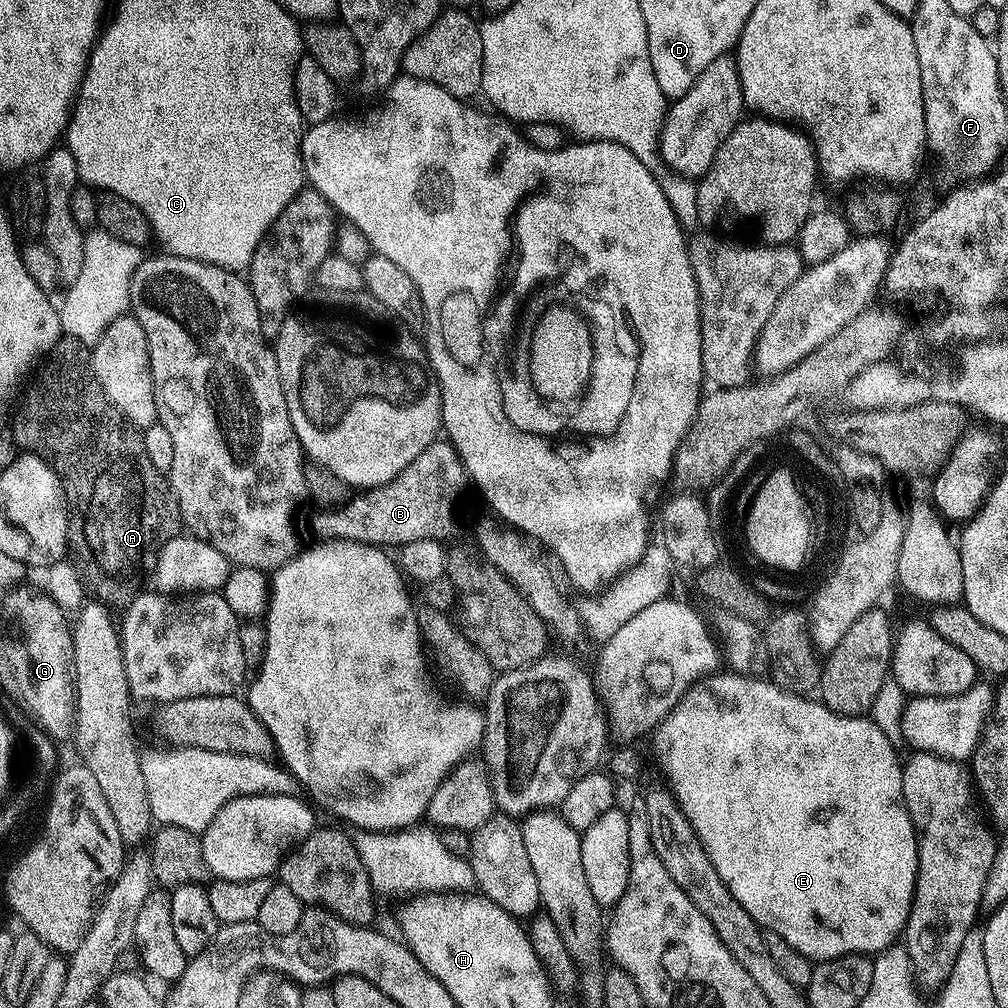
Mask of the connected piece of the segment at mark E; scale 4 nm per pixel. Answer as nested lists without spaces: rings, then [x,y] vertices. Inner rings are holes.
[[[717,670],[697,680],[677,701],[684,712],[676,712],[680,716],[676,736],[688,736],[688,732],[704,728],[692,716],[704,712],[704,700],[712,700],[708,724],[712,724],[712,736],[720,736],[728,728],[728,768],[720,764],[720,756],[708,768],[708,756],[712,756],[708,748],[696,752],[696,748],[688,748],[688,740],[672,740],[676,748],[672,748],[671,791],[710,854],[718,878],[726,882],[726,890],[742,902],[742,910],[761,929],[782,934],[794,950],[813,962],[881,952],[901,939],[918,864],[916,831],[902,798],[904,769],[897,745],[871,719],[839,716],[819,699],[782,690],[771,679],[756,678]],[[724,772],[728,772],[728,788],[724,788]]]

